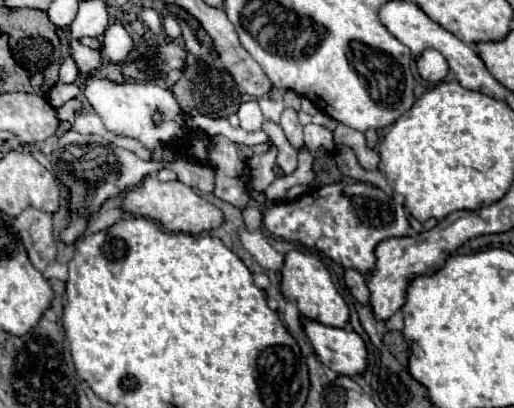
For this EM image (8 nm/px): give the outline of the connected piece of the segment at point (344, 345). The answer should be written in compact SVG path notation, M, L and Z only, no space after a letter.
M301 316L301 324L315 354L327 368L345 376L355 376L365 370L367 350L365 342L357 332L353 332L351 328L345 330L345 328L325 326L305 316Z

